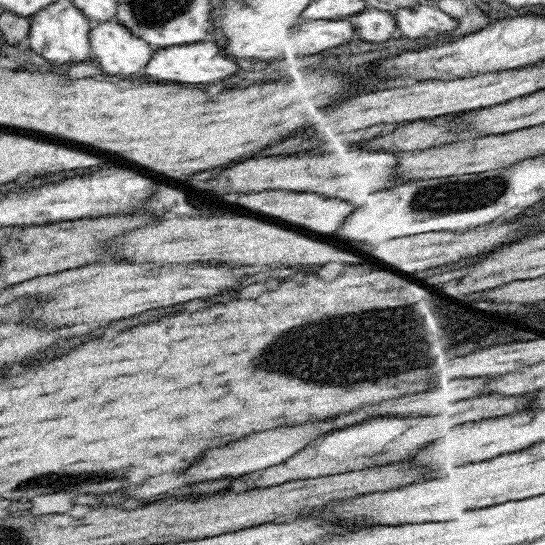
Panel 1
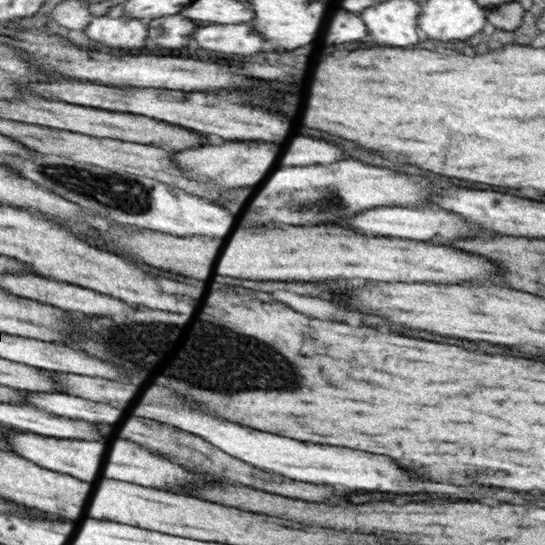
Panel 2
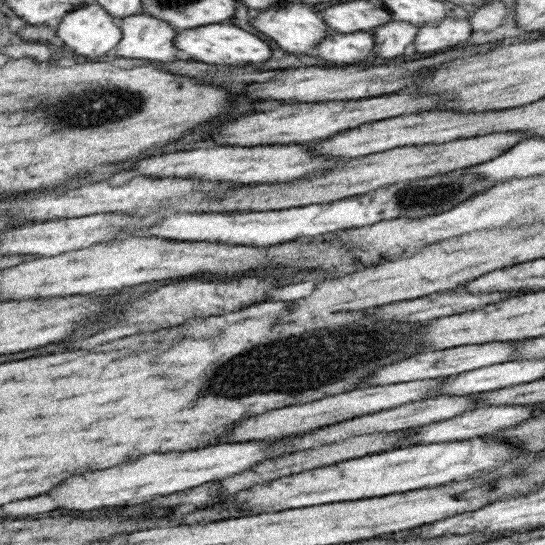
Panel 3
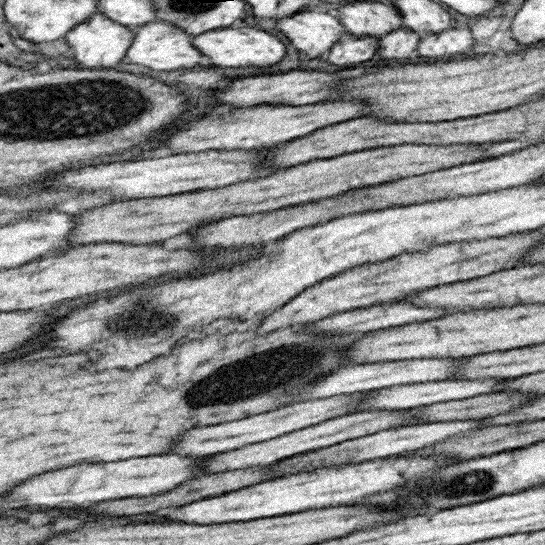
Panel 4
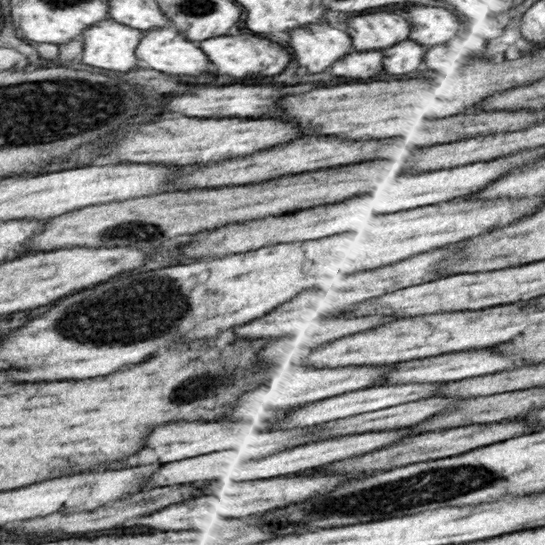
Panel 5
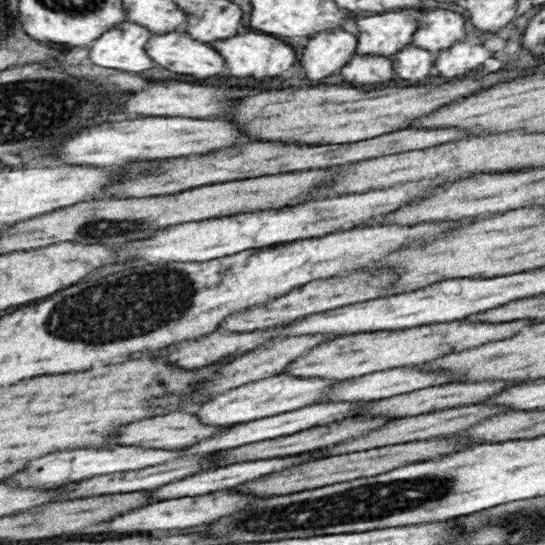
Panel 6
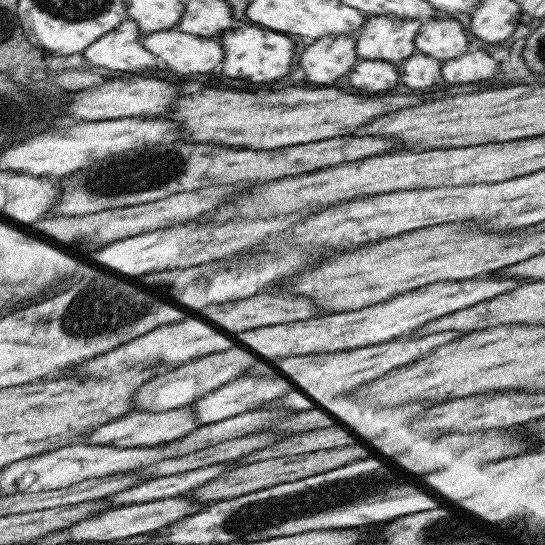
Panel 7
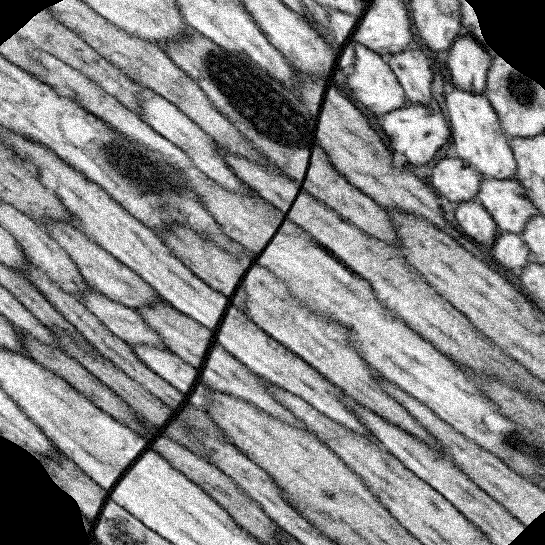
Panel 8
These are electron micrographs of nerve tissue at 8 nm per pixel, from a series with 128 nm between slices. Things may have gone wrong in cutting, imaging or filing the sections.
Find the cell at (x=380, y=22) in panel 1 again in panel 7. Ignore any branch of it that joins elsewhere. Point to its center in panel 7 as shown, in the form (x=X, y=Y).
(x=419, y=71)

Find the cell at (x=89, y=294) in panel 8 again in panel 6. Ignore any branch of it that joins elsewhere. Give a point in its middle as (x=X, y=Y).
(x=281, y=394)

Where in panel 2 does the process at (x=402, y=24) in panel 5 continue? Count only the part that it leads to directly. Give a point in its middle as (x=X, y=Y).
(x=208, y=7)

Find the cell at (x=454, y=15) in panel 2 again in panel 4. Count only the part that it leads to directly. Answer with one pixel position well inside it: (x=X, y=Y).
(x=100, y=42)

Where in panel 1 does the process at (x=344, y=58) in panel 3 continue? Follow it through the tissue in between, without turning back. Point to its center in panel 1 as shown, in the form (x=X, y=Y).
(x=311, y=38)

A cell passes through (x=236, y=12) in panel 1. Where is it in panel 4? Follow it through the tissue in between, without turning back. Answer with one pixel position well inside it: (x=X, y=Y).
(x=311, y=32)

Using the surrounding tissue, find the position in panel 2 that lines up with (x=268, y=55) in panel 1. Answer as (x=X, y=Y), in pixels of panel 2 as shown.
(x=304, y=41)

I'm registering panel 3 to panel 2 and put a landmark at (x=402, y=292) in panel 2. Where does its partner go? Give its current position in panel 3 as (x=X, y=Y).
(x=128, y=295)

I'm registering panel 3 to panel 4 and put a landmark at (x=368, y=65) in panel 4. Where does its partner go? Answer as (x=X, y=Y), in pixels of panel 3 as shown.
(x=369, y=69)

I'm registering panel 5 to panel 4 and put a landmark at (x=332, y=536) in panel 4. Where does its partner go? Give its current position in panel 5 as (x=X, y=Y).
(x=331, y=533)

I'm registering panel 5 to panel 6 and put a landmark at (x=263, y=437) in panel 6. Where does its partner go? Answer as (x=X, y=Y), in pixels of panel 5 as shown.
(x=263, y=432)

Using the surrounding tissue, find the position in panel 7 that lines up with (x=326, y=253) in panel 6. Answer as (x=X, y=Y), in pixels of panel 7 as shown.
(x=317, y=257)

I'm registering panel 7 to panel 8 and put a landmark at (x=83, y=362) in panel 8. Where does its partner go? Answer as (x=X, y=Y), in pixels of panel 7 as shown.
(x=206, y=472)

